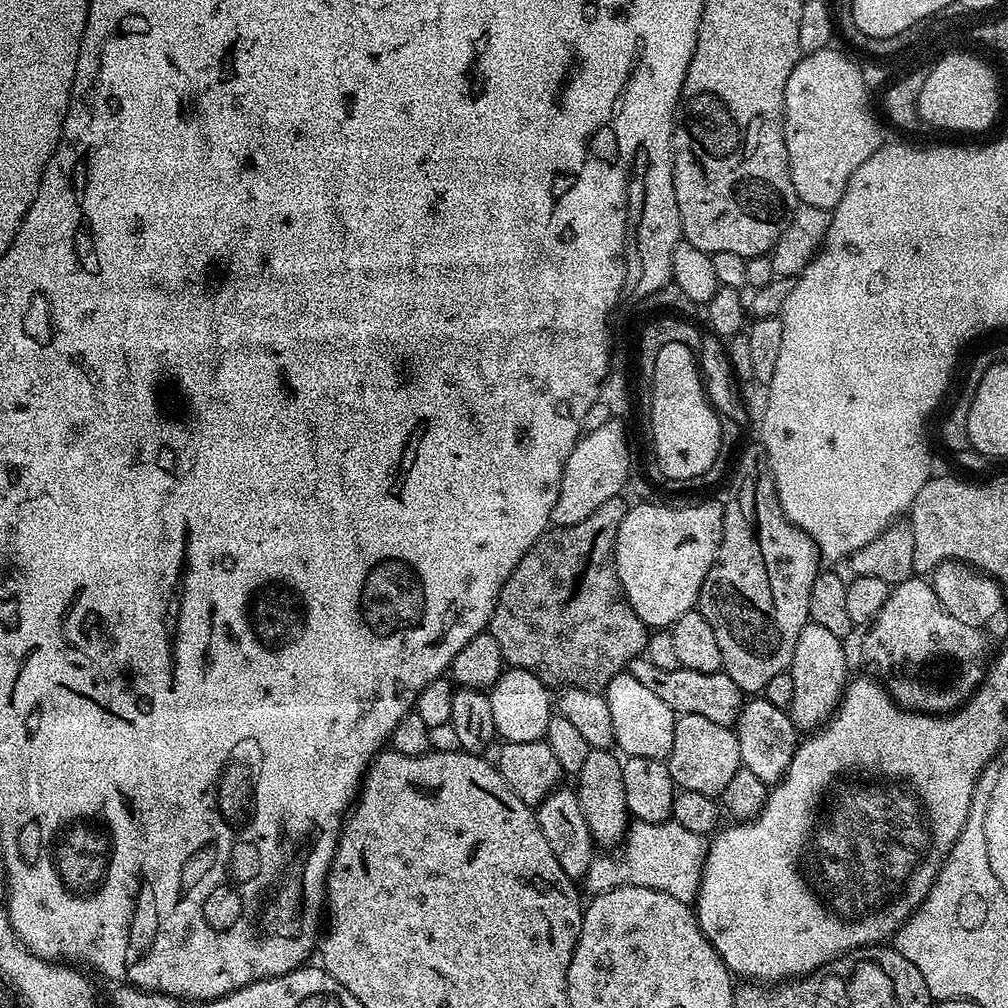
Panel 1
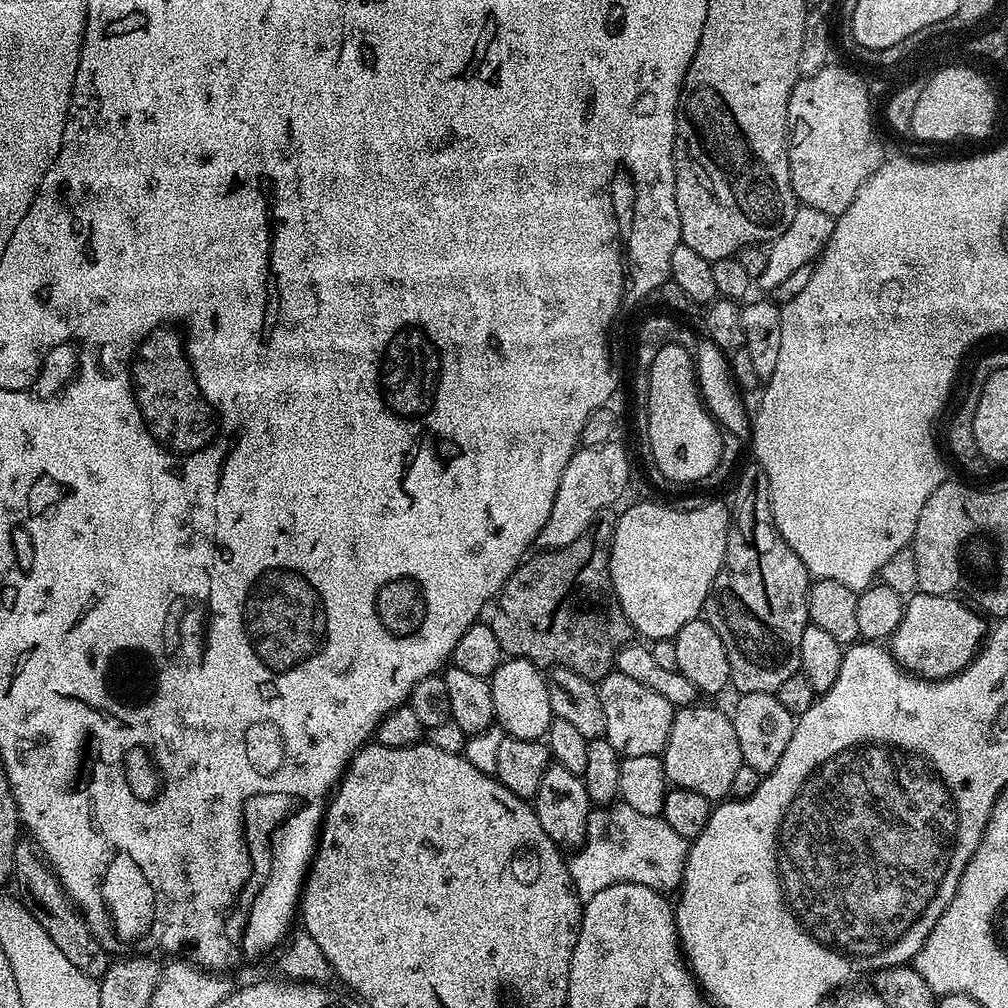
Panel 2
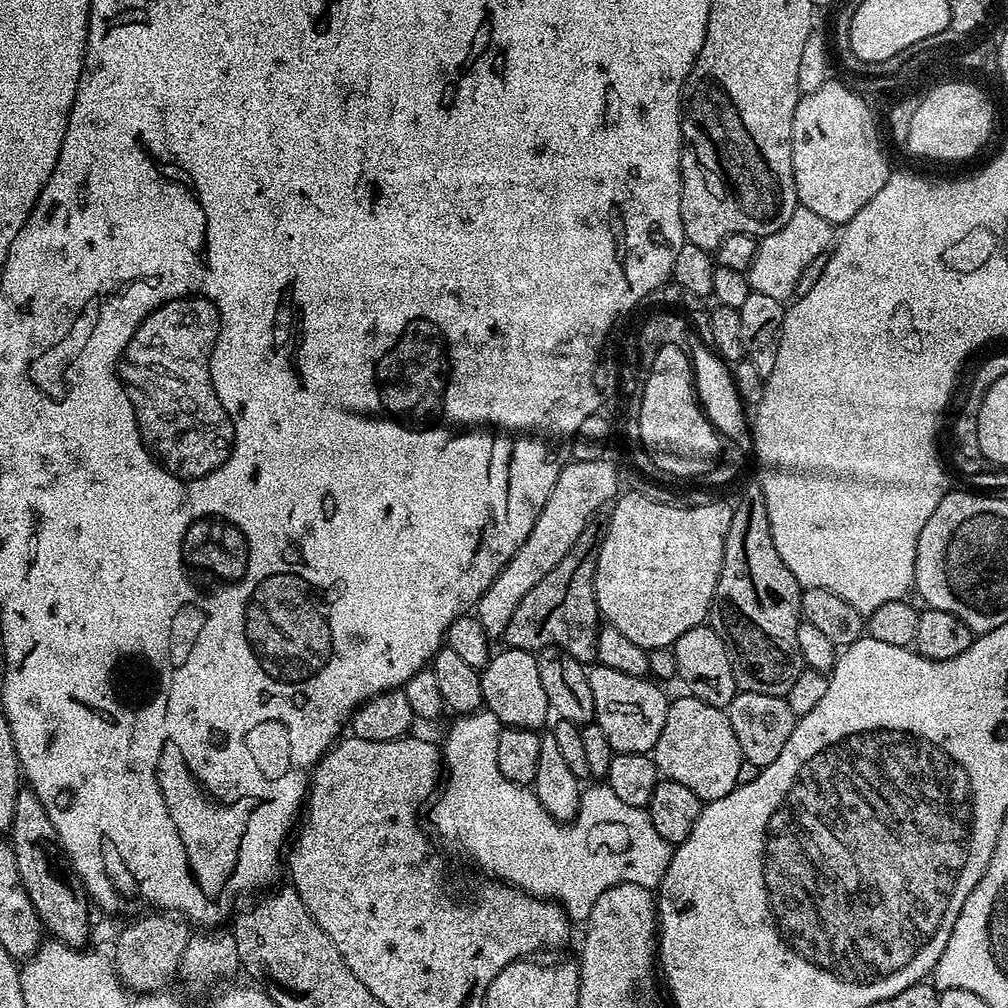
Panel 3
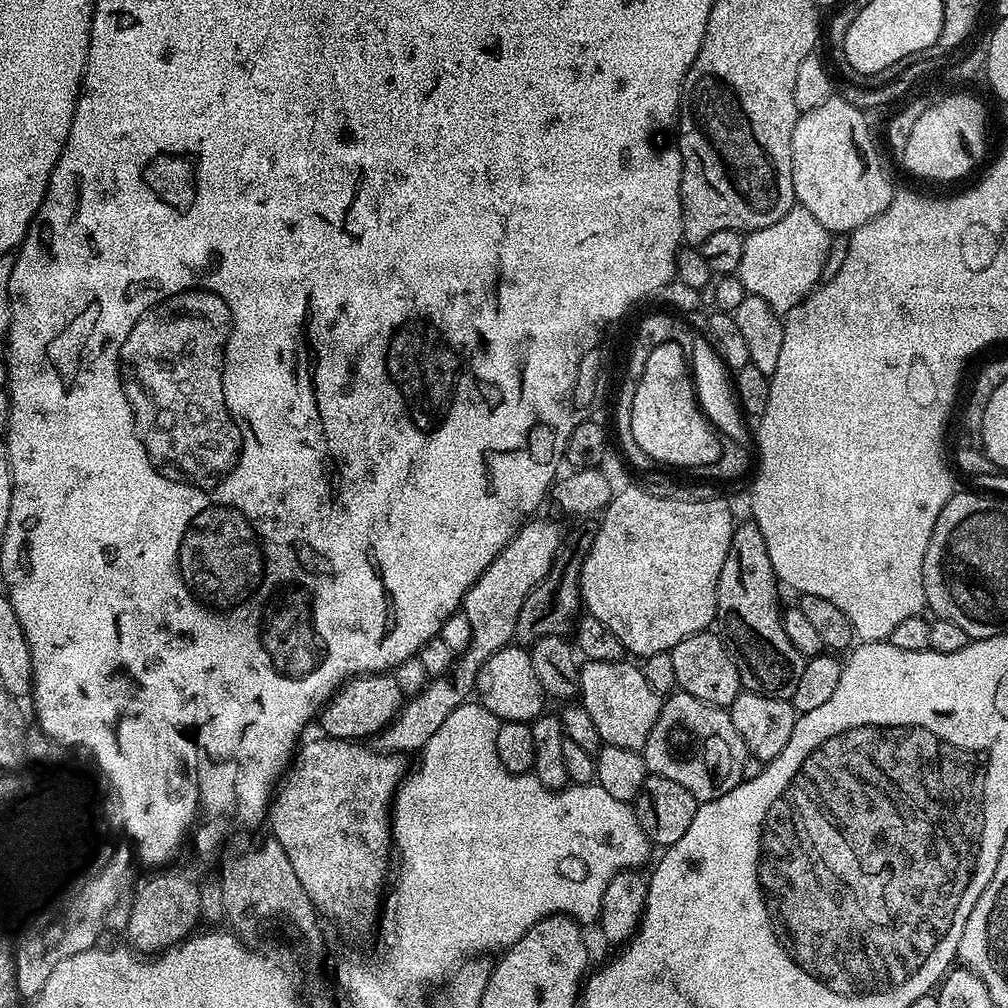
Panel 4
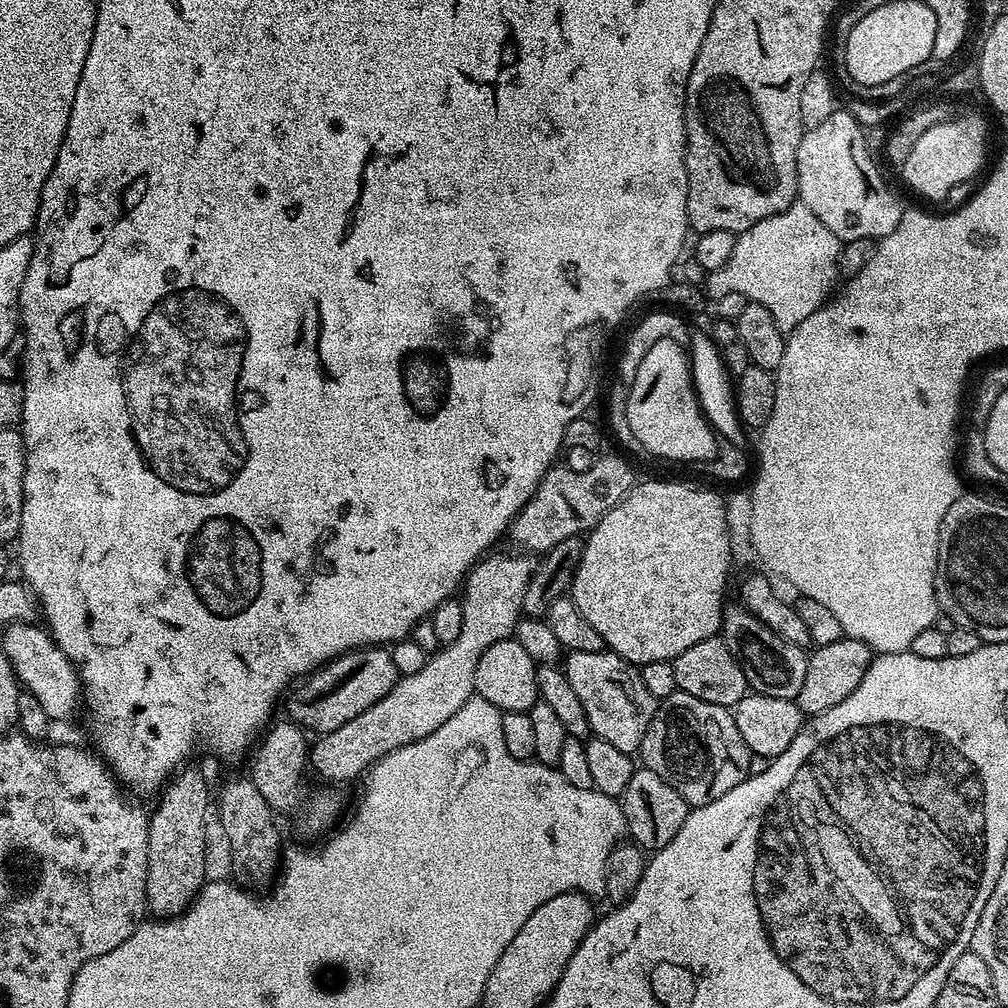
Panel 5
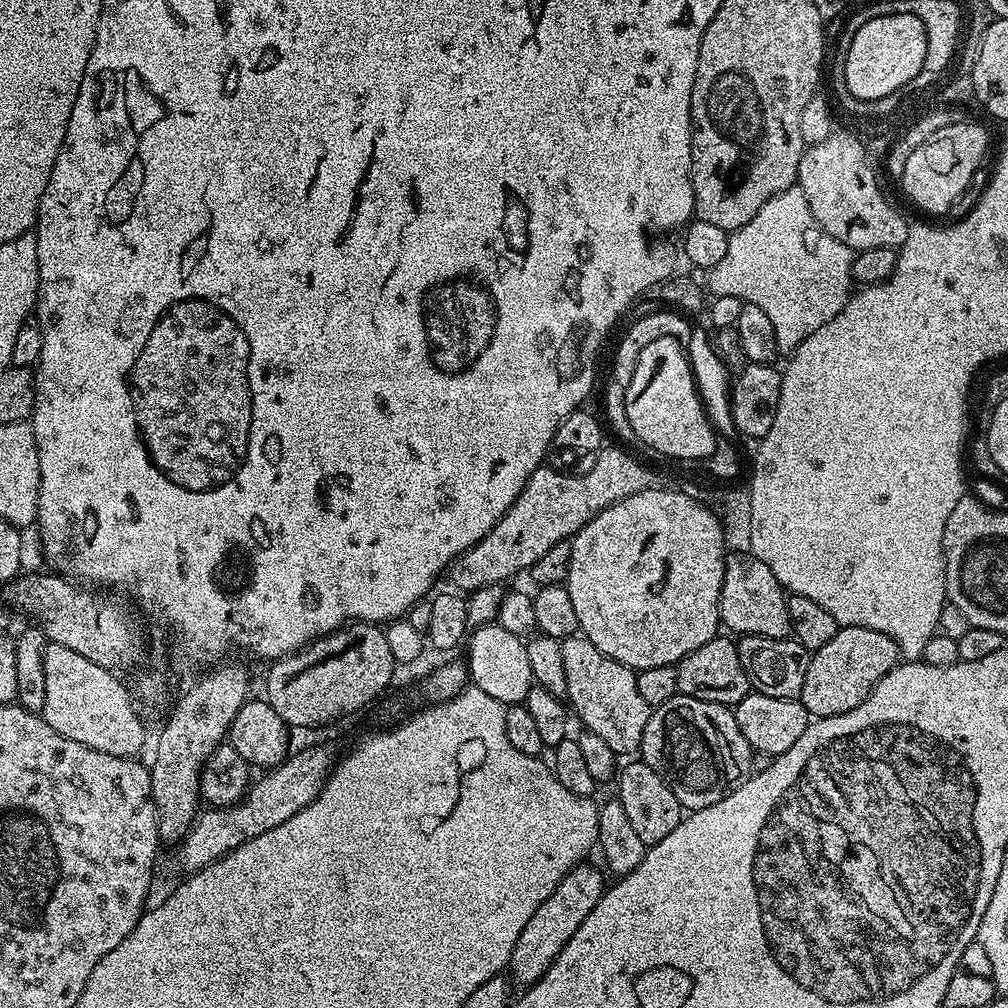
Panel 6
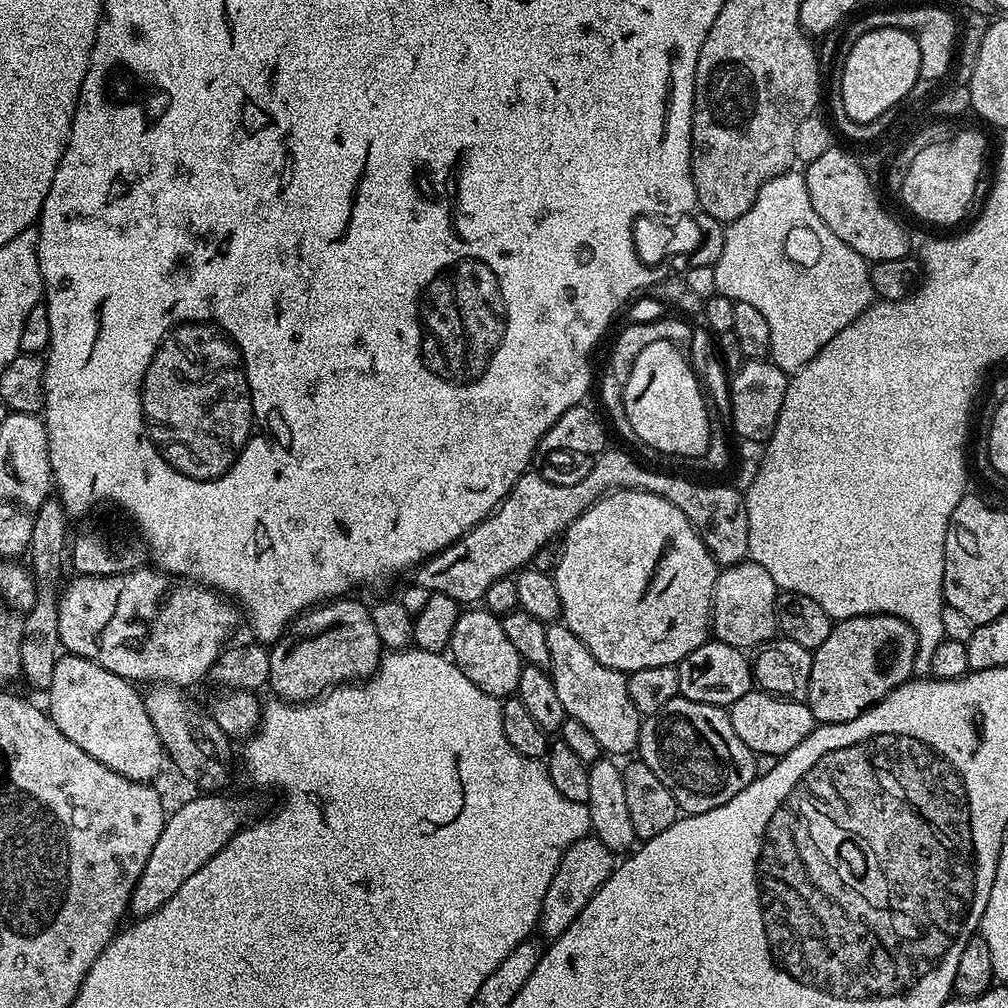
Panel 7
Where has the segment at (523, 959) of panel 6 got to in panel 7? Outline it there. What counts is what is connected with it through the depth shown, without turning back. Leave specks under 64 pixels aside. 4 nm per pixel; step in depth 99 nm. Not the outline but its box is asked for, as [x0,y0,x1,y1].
[538,834,618,938]

